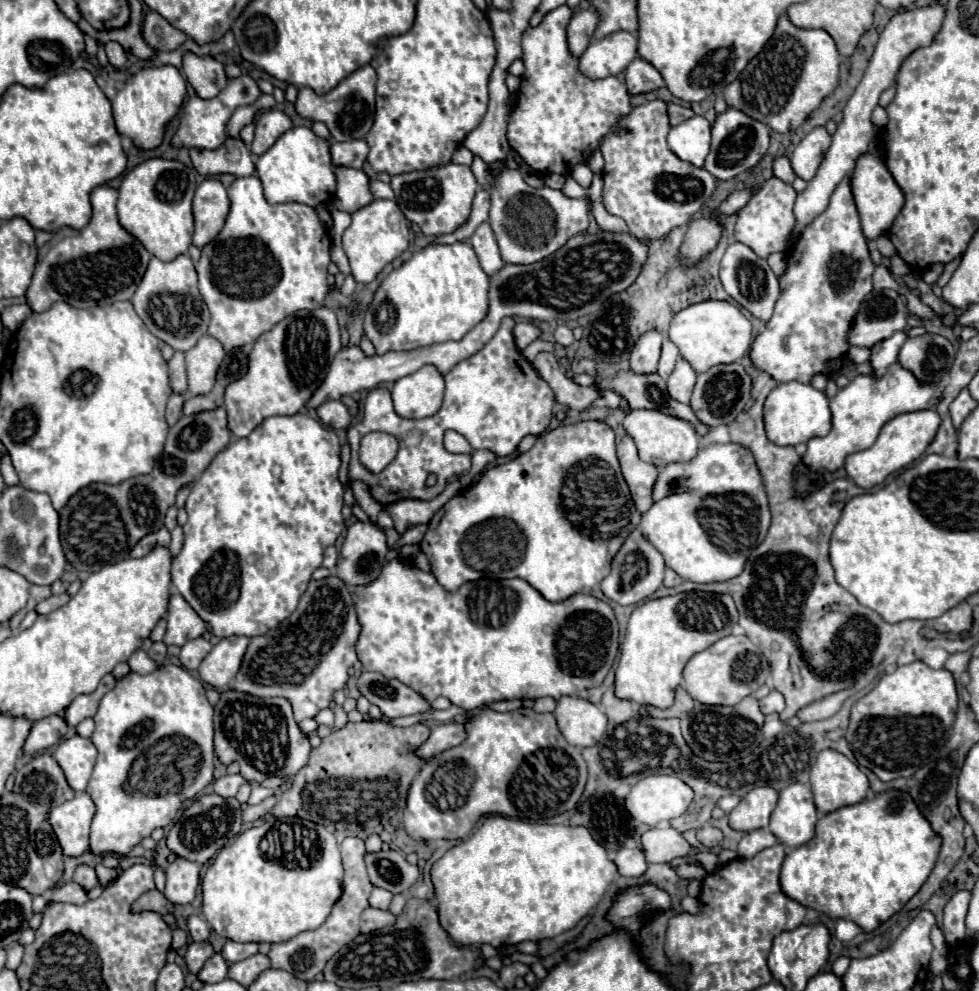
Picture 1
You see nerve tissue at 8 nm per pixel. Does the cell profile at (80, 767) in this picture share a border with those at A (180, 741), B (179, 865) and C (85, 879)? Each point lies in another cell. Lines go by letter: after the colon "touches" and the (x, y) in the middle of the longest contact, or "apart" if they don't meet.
A: touches (95, 762)
B: apart
C: apart

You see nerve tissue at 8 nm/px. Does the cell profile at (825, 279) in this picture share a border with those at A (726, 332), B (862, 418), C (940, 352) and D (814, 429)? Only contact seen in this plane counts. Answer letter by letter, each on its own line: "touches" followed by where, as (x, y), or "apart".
A: touches (752, 342)
B: apart
C: apart
D: touches (795, 381)

